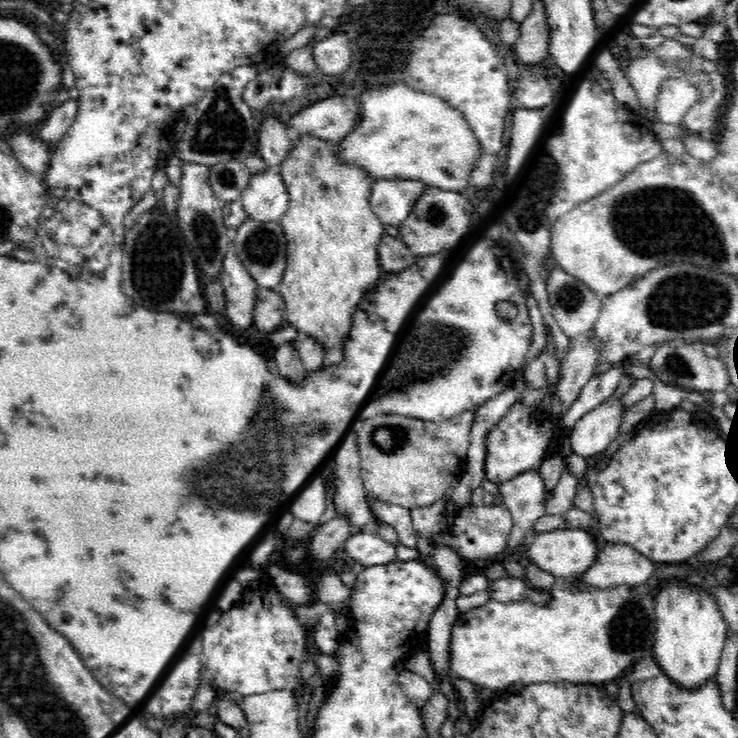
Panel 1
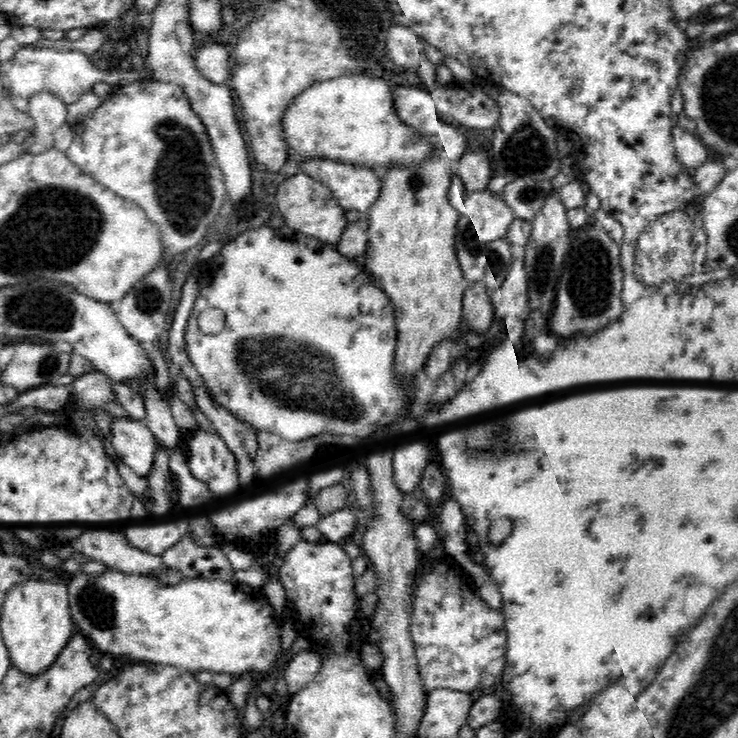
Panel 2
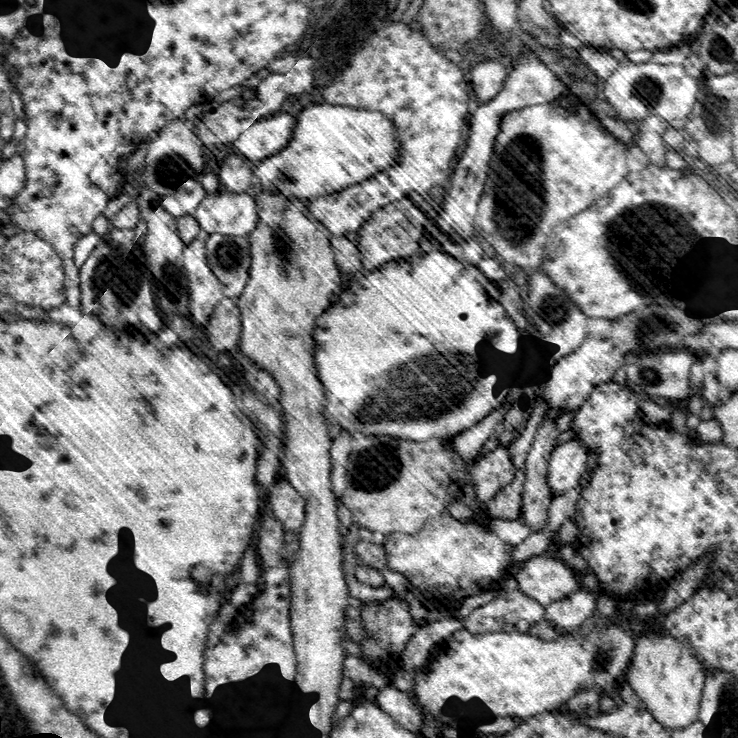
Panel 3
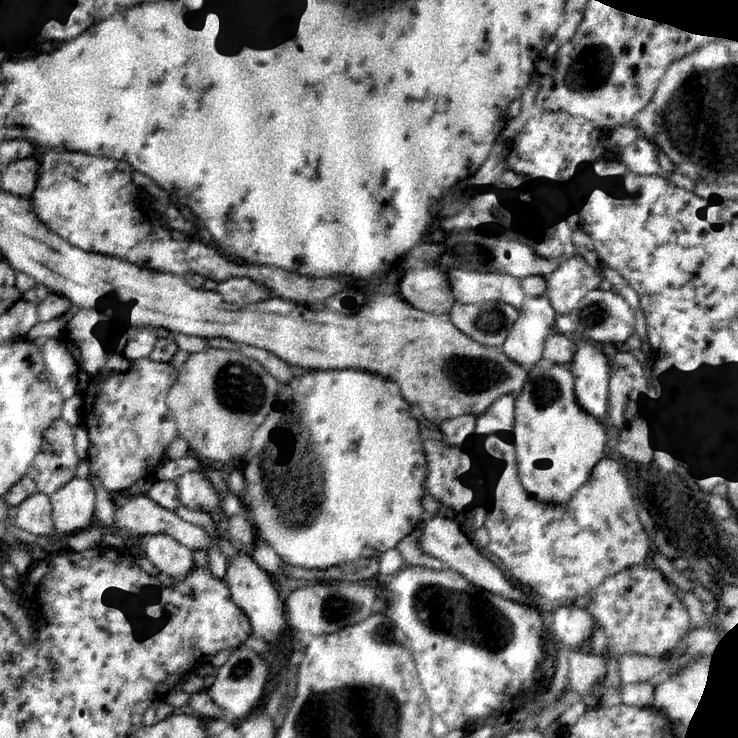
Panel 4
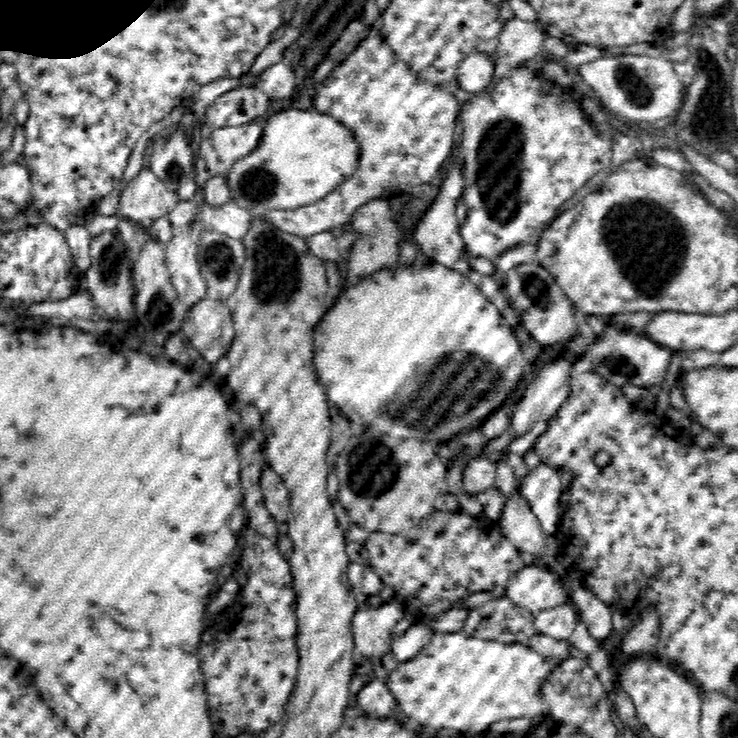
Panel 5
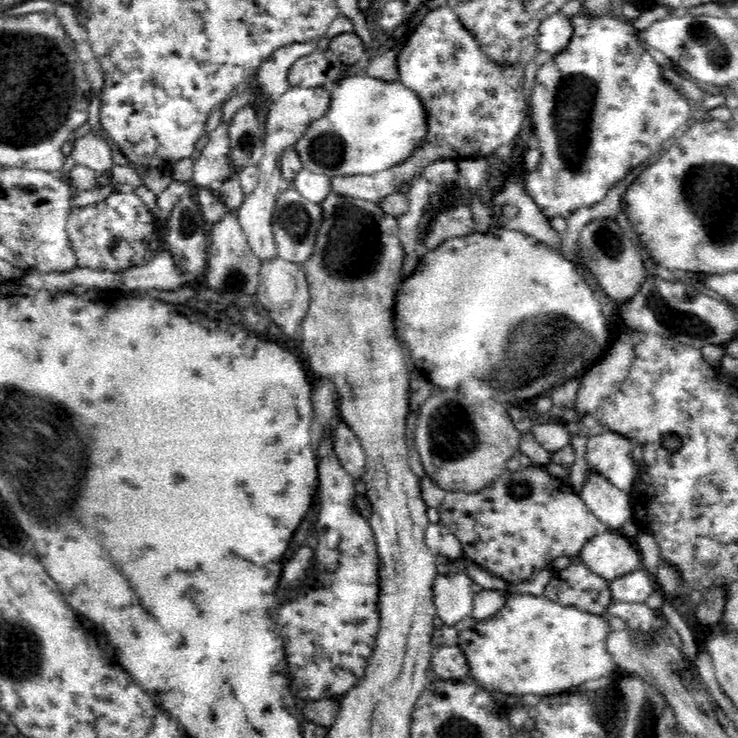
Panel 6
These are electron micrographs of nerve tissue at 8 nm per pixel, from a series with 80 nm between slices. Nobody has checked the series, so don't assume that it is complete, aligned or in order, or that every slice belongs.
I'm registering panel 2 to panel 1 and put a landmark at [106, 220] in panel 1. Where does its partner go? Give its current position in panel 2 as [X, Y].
[644, 235]

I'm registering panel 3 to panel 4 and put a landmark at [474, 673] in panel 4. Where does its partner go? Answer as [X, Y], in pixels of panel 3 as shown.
[570, 150]

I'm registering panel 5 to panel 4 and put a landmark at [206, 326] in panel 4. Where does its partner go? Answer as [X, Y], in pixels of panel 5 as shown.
[319, 524]

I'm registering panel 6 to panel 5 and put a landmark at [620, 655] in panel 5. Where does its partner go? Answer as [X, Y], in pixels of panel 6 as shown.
[695, 616]

